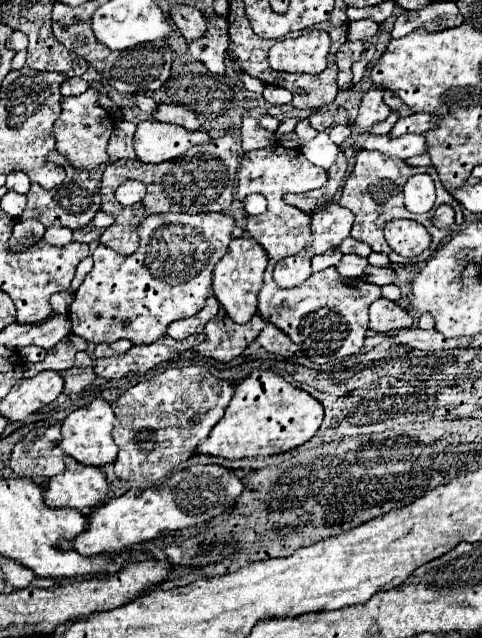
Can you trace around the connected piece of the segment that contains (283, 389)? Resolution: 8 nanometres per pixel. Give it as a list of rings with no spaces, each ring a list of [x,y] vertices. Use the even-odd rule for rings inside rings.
[[[254,371],[250,373],[232,395],[224,417],[210,431],[208,439],[198,445],[198,453],[240,459],[240,457],[266,457],[290,451],[314,437],[324,417],[320,401],[310,393],[290,385],[282,375],[274,371]]]

